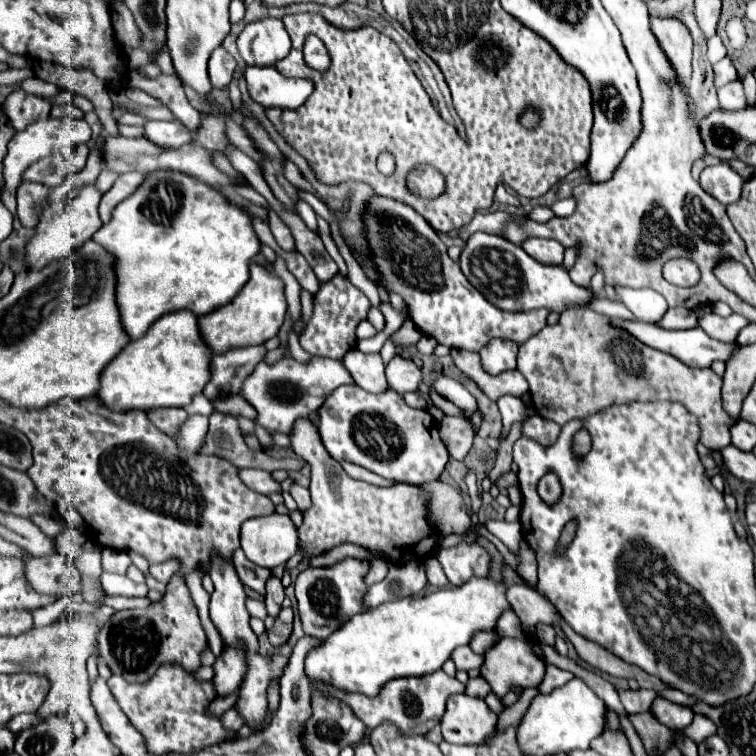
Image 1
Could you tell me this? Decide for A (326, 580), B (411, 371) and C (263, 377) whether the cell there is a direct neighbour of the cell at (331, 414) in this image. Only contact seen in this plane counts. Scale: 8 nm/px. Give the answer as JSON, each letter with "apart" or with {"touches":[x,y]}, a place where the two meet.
{"A":"apart","B":{"touches":[396,391]},"C":{"touches":[332,392]}}

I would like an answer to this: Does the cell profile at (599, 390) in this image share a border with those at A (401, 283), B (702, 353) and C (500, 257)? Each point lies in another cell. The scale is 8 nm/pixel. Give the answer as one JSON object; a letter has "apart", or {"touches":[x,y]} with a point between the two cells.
{"A":{"touches":[534,334]},"B":{"touches":[657,349]},"C":{"touches":[572,307]}}

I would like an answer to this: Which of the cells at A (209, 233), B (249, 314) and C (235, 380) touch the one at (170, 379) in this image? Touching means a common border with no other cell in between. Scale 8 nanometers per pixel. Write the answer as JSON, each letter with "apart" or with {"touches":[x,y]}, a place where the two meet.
{"A":{"touches":[163,315]},"B":{"touches":[202,337]},"C":{"touches":[210,373]}}

